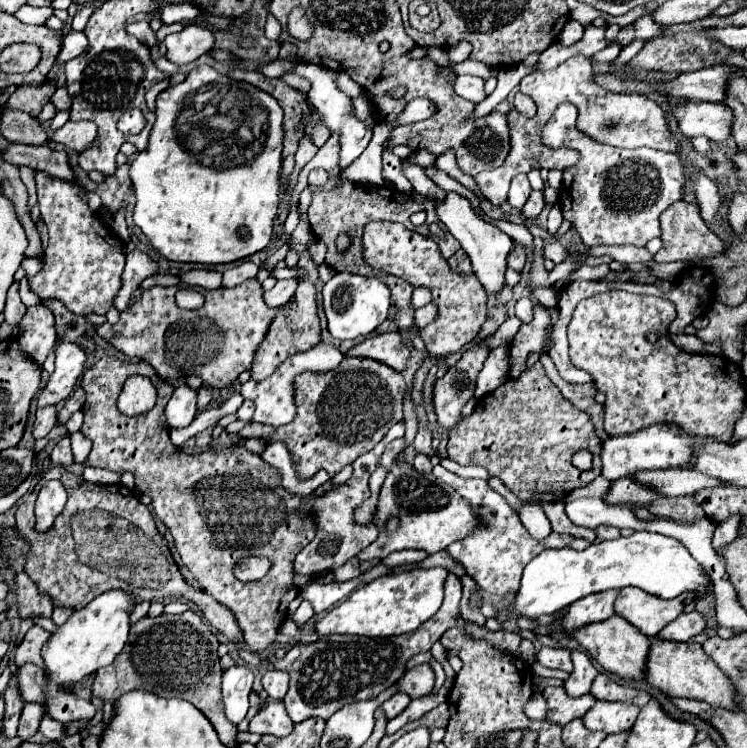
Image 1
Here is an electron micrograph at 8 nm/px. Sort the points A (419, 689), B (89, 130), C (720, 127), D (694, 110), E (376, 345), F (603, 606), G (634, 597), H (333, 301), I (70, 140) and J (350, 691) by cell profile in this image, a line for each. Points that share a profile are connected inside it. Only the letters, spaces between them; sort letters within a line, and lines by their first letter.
A
B I
C D
E
F
G
H
J

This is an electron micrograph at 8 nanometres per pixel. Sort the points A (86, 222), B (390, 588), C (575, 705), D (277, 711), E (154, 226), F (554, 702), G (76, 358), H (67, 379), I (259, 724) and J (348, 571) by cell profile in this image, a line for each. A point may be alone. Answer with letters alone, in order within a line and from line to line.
A
B
C F
D I
E
G H
J

